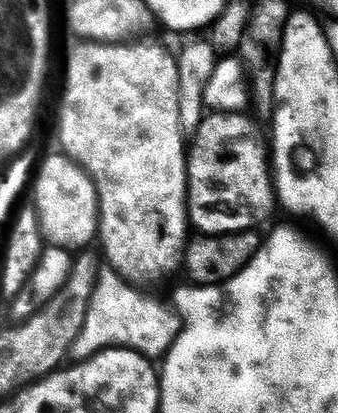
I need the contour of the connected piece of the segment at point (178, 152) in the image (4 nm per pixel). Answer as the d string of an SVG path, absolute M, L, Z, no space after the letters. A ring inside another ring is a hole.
M78 43L66 61L66 94L62 97L62 122L58 129L62 132L62 145L94 178L98 186L98 203L102 208L100 218L100 245L106 248L105 260L110 260L109 268L118 276L130 273L127 281L134 283L141 277L170 277L177 269L183 268L186 260L186 246L192 233L190 210L188 208L188 138L182 133L180 123L180 75L175 54L161 49L158 45L138 45L142 43Z

